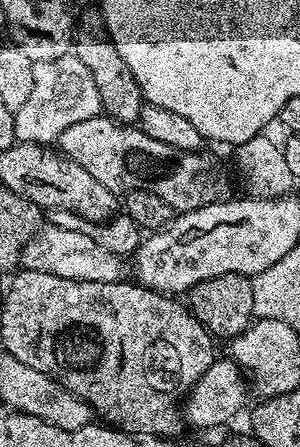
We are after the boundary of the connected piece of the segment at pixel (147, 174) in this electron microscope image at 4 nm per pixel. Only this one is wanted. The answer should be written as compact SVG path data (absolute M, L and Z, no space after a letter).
M102 113L87 121L79 121L76 125L67 125L67 129L55 141L56 146L69 158L79 161L95 181L99 181L108 191L118 197L124 197L129 191L146 191L155 193L171 205L174 212L194 211L203 205L219 203L230 194L229 175L225 167L213 155L205 155L201 151L184 151L175 149L163 141L155 141L155 137L147 137L140 126L126 125L109 118Z

